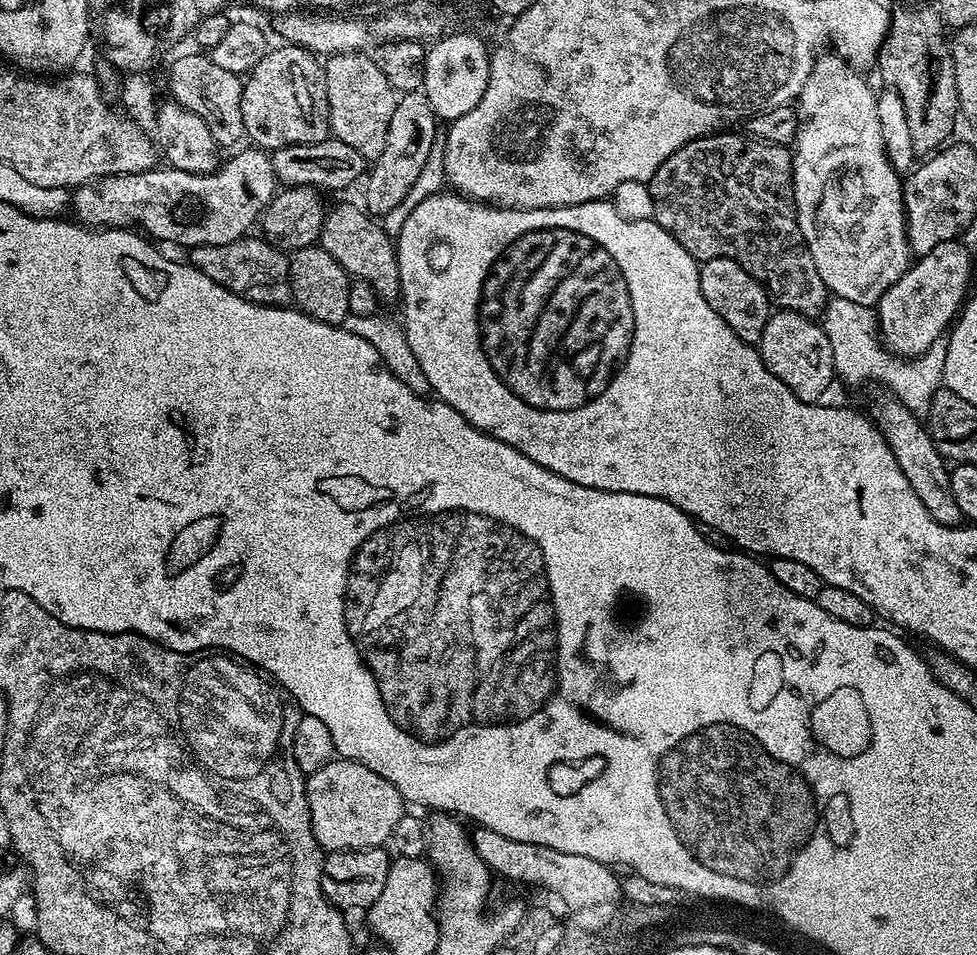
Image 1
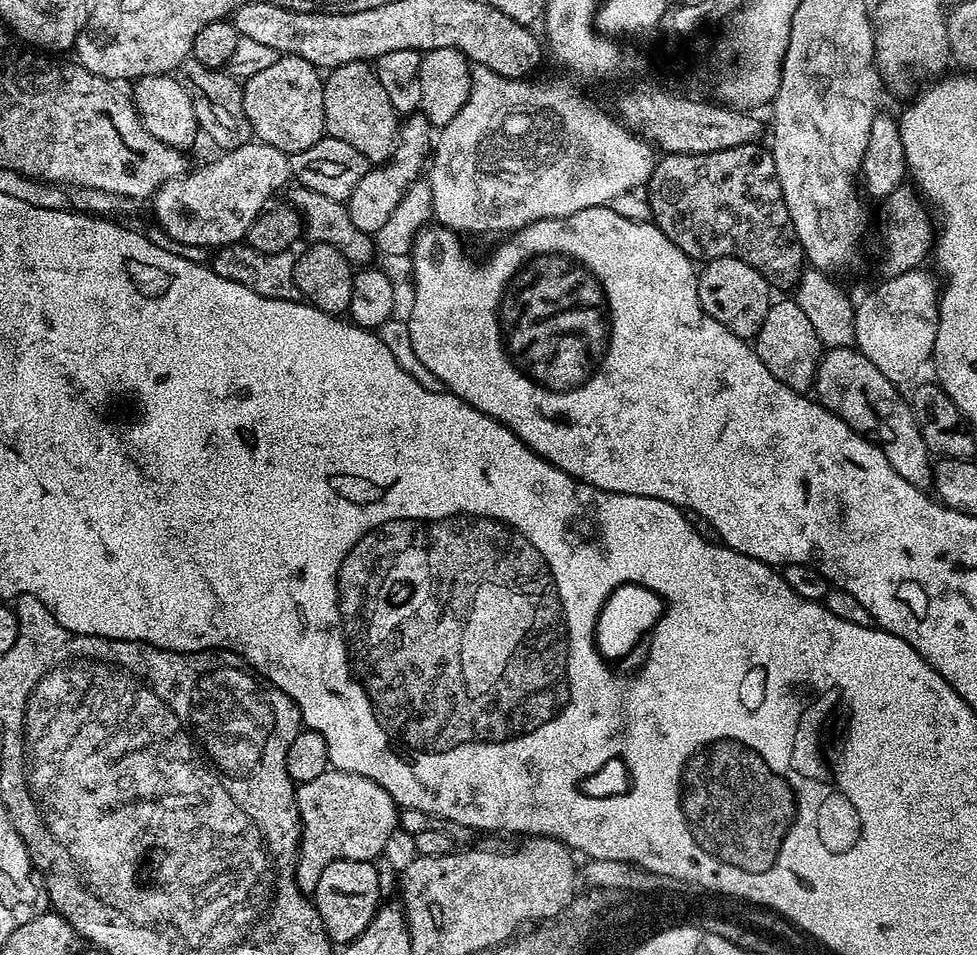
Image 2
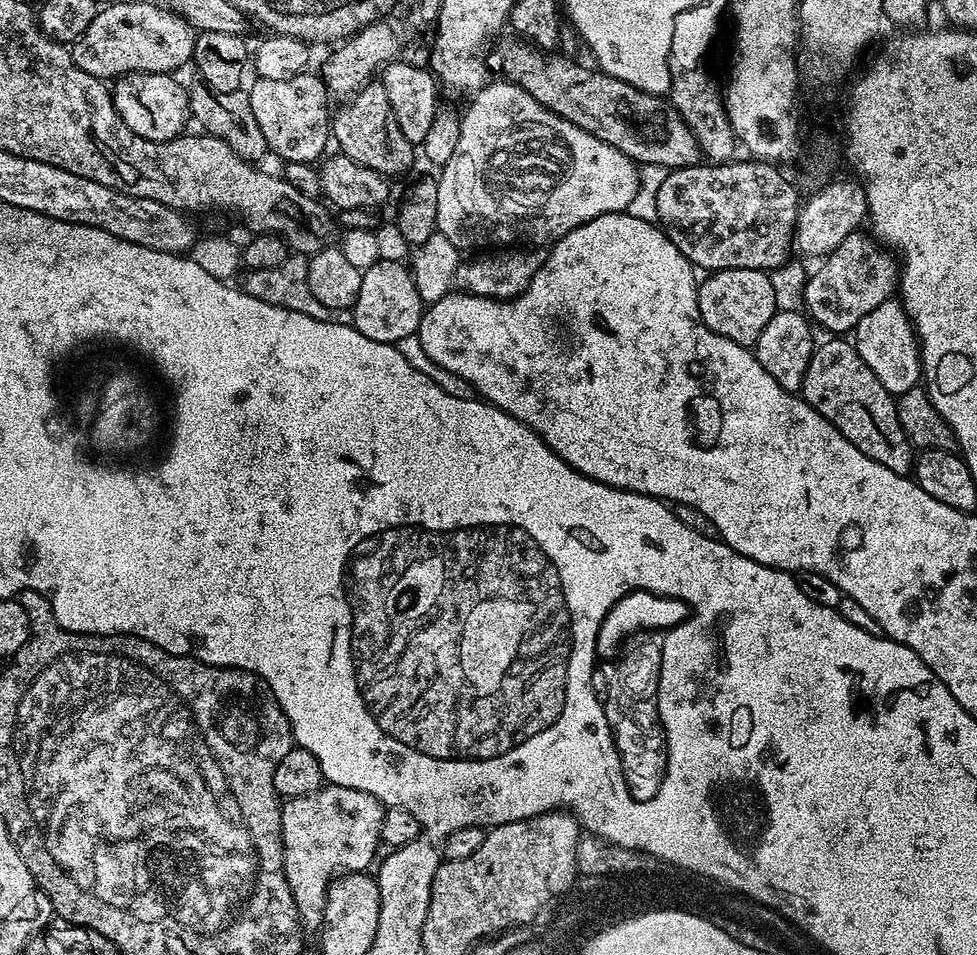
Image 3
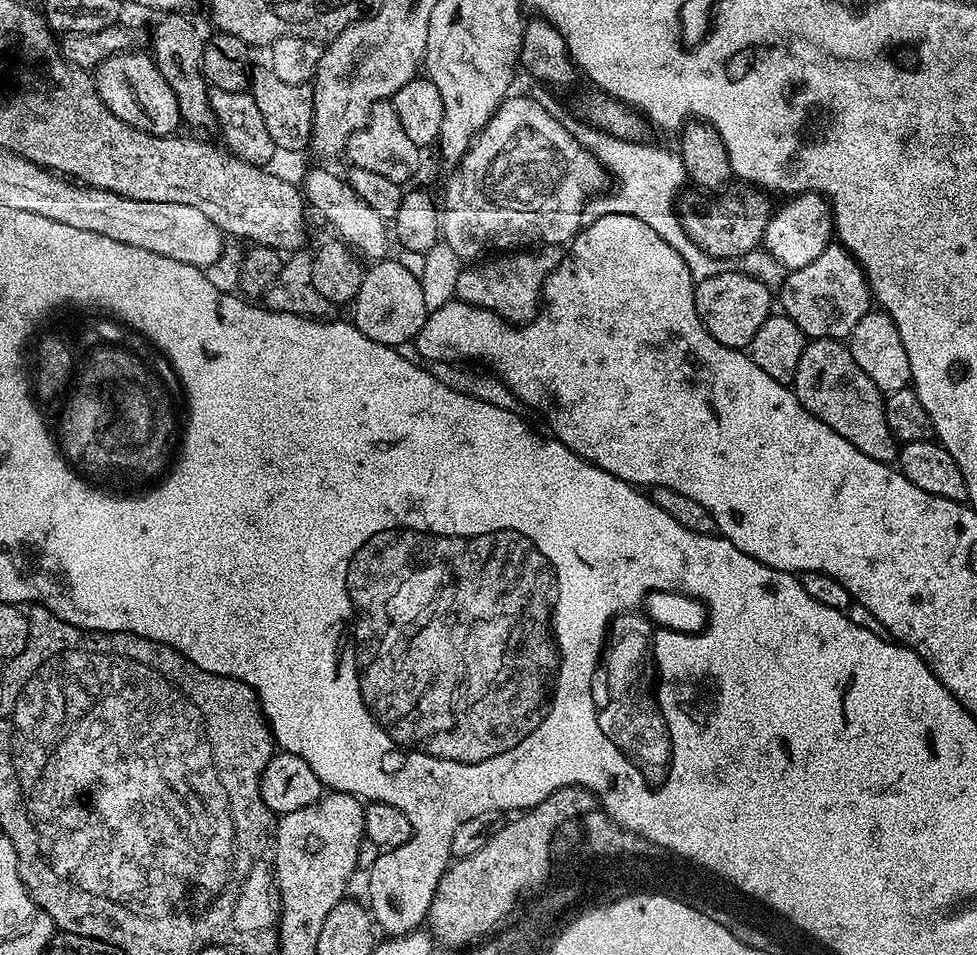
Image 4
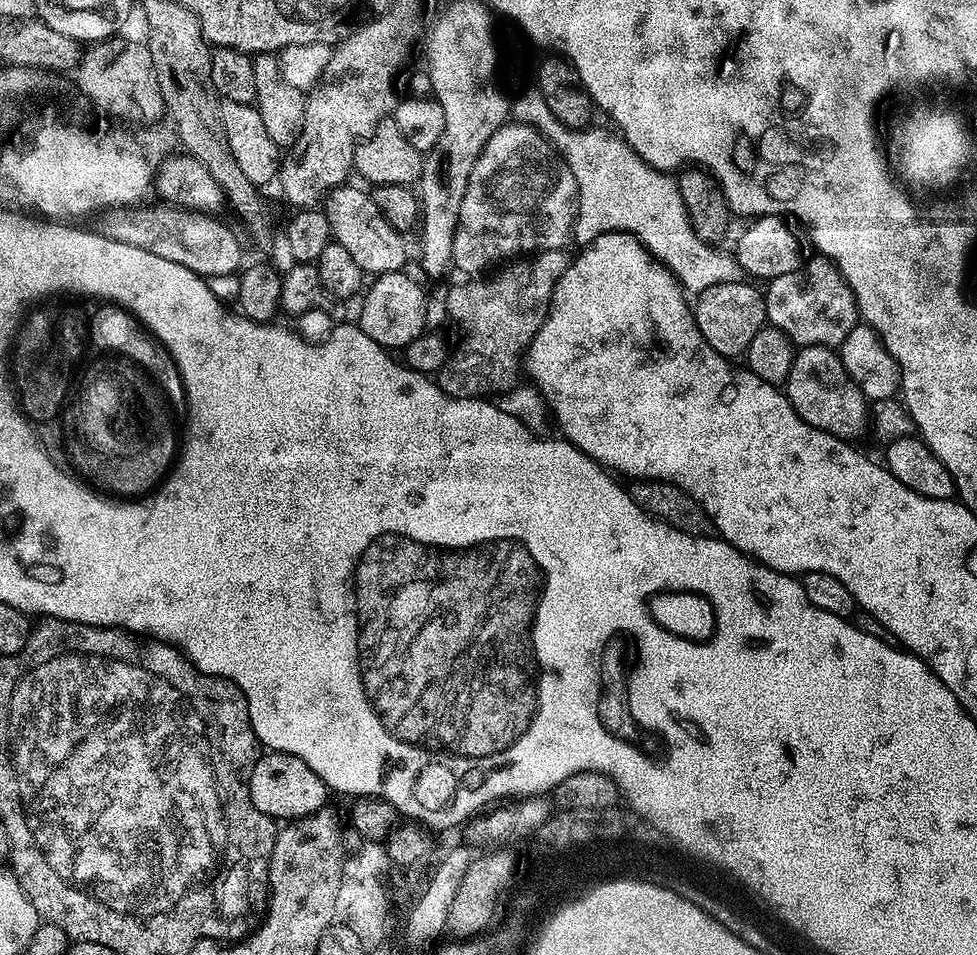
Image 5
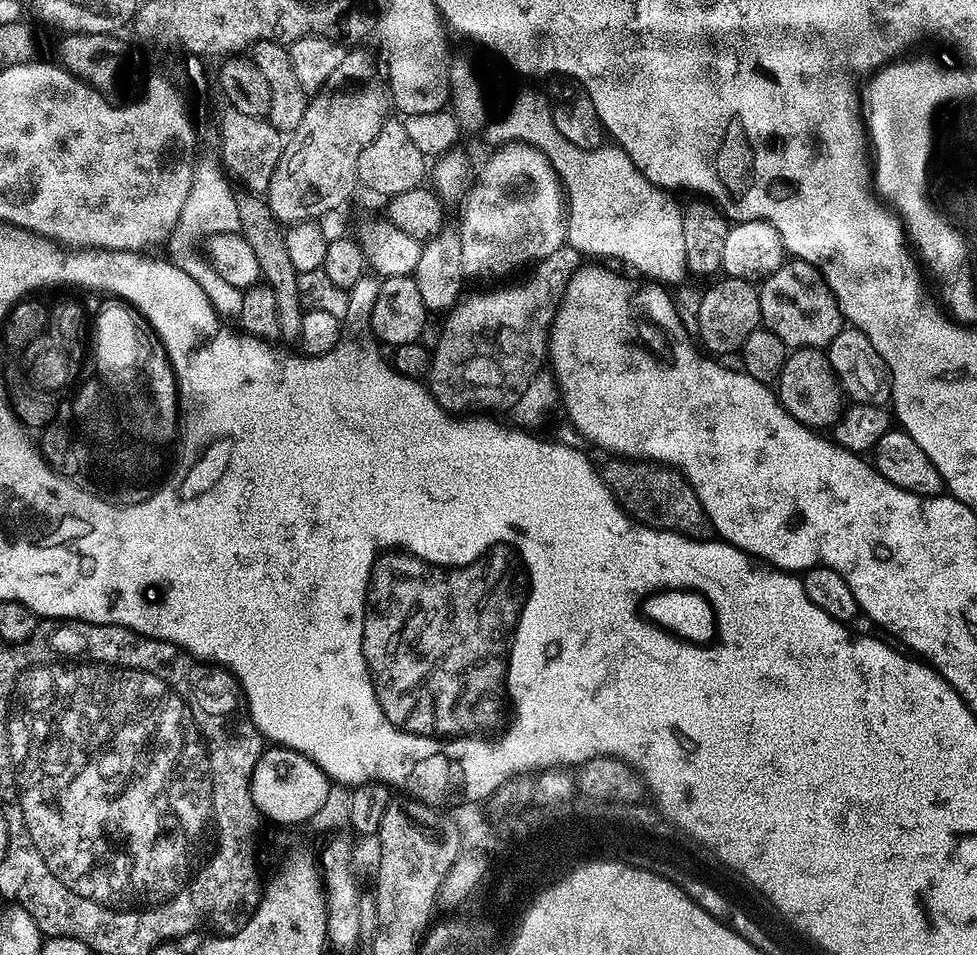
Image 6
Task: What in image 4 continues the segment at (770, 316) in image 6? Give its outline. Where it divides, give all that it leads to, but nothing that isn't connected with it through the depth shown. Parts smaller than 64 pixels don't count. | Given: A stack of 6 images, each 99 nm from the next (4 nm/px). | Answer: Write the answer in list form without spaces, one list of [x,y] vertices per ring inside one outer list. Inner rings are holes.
[[[836,242],[830,243],[808,266],[789,271],[784,277],[784,285],[778,289],[778,304],[779,307],[780,304],[784,307],[781,308],[783,315],[789,316],[798,326],[798,330],[802,330],[805,337],[813,340],[844,340],[870,311],[872,303],[872,291],[868,289],[868,280],[860,263],[847,248]]]

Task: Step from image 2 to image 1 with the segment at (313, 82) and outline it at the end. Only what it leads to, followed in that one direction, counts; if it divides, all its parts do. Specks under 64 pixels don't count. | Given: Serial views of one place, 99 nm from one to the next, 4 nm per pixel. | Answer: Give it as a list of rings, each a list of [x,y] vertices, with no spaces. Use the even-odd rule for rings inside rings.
[[[289,43],[283,47],[269,50],[243,81],[244,134],[255,147],[263,150],[322,142],[330,136],[326,78],[321,61],[307,48]]]

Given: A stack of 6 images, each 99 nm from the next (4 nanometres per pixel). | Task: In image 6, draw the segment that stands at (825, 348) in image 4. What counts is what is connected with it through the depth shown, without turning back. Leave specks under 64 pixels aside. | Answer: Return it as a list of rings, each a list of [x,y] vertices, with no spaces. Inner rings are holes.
[[[798,348],[789,351],[778,381],[780,405],[800,424],[813,430],[828,430],[840,419],[846,407],[846,397],[827,355],[818,348]]]

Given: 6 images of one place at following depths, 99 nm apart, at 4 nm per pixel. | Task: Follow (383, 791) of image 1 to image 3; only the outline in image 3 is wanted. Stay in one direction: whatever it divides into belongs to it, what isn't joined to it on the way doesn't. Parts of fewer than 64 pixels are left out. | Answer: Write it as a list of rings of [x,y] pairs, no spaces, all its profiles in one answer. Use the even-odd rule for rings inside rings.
[[[329,783],[317,792],[283,801],[280,841],[284,847],[284,873],[296,903],[296,914],[305,929],[319,929],[324,916],[324,896],[335,877],[373,867],[376,847],[382,844],[380,830],[384,810],[385,805],[378,798],[362,790]]]

